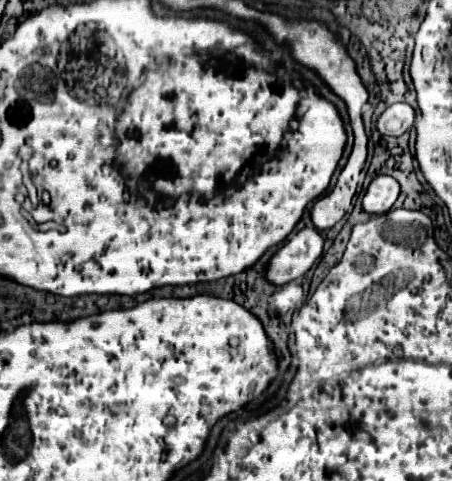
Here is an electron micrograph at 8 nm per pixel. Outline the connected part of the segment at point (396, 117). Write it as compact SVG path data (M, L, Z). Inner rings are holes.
M396 103L390 105L378 119L376 127L382 135L402 135L406 131L410 131L414 123L414 109L408 103Z

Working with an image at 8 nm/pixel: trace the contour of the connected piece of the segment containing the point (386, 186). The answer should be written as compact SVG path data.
M378 175L368 185L368 191L364 195L362 207L368 213L380 215L380 213L386 213L394 205L398 195L400 195L400 183L390 175Z

